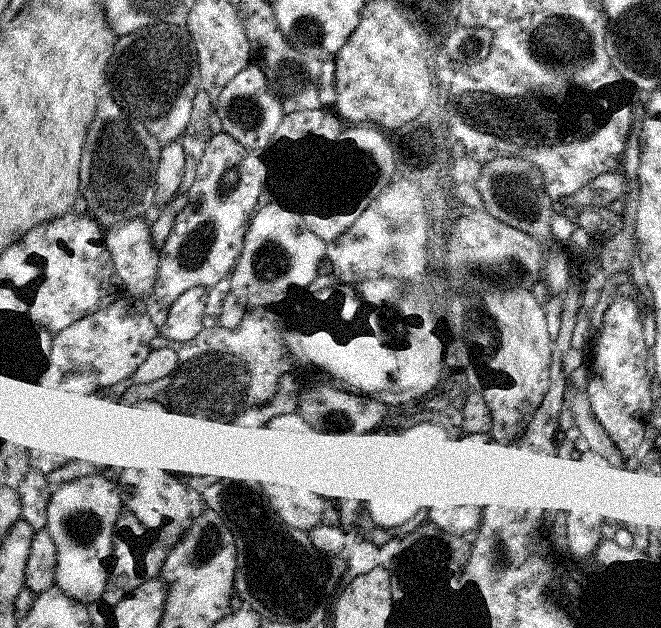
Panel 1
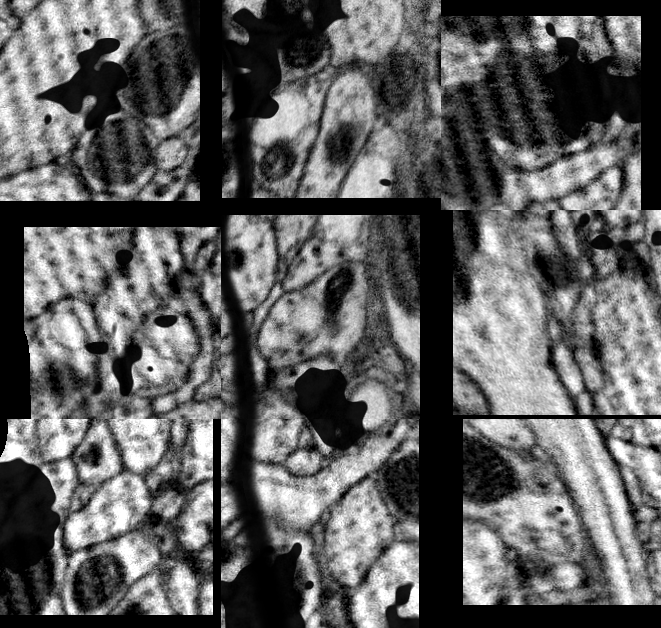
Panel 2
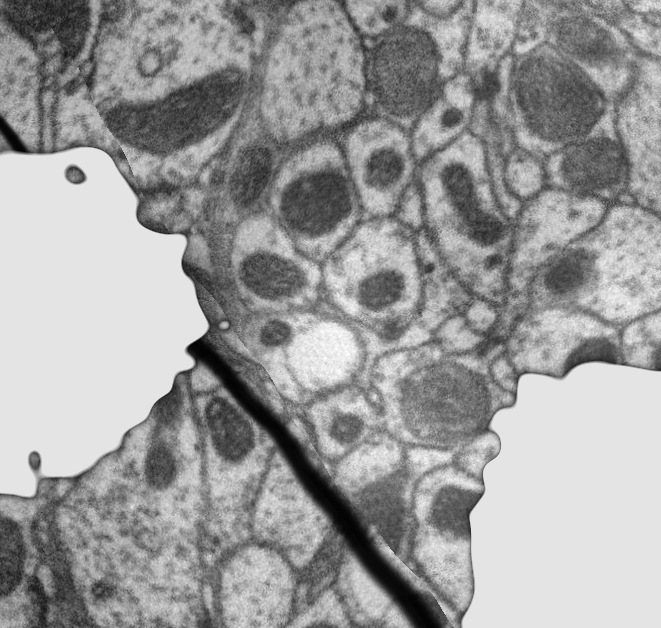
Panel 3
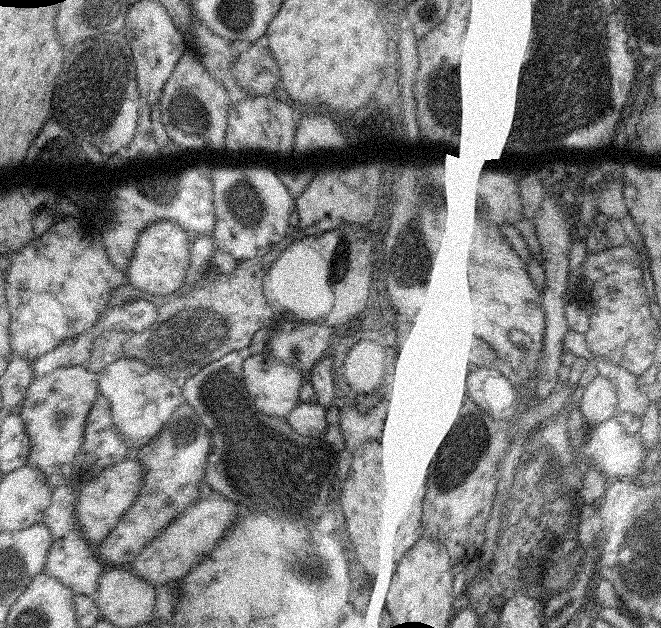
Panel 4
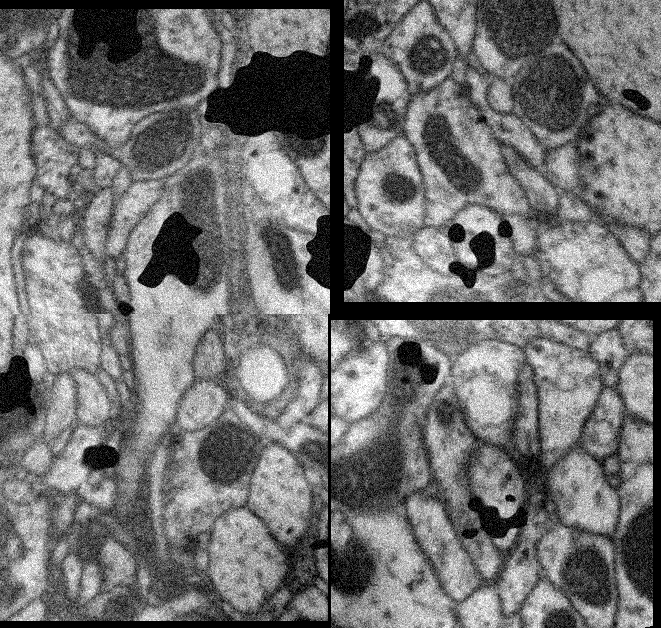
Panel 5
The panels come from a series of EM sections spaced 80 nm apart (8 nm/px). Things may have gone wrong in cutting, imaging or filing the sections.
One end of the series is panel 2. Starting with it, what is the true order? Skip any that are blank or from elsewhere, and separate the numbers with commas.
2, 5, 4, 1, 3

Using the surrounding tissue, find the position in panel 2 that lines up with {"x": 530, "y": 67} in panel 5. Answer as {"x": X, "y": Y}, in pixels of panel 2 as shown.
{"x": 139, "y": 129}

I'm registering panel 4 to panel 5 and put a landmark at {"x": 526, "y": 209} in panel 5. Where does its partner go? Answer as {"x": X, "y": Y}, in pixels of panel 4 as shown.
{"x": 106, "y": 215}

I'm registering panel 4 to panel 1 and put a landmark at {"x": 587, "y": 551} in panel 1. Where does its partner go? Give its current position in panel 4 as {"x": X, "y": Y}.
{"x": 598, "y": 431}

